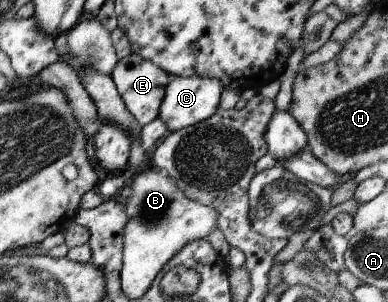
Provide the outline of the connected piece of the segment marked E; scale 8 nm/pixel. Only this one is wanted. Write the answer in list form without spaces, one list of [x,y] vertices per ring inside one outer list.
[[[130,53],[116,62],[110,76],[127,112],[137,121],[139,126],[145,126],[158,117],[164,90],[170,79],[170,76],[162,68]]]

